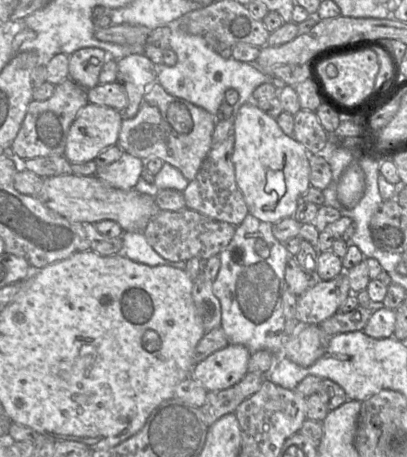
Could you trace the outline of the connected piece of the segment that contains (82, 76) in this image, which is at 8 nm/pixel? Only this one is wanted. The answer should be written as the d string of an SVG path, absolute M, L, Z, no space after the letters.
M81 48L70 55L69 78L85 89L99 85L99 75L104 64L113 59L103 49Z

